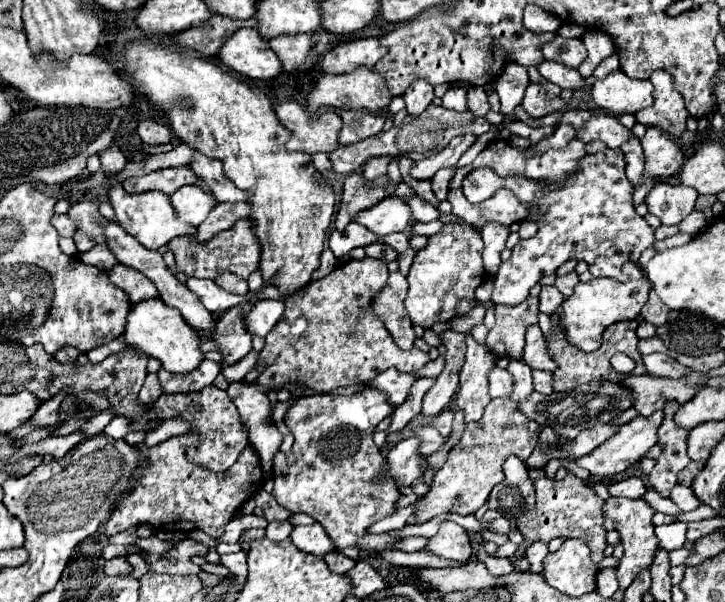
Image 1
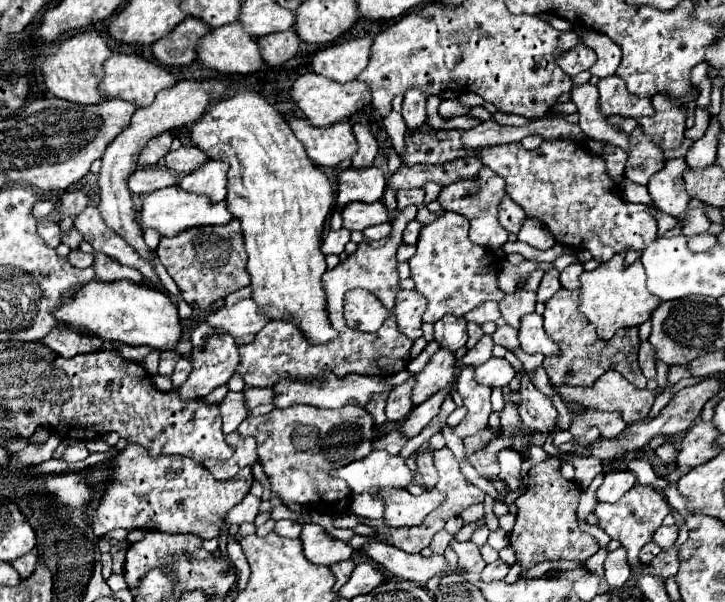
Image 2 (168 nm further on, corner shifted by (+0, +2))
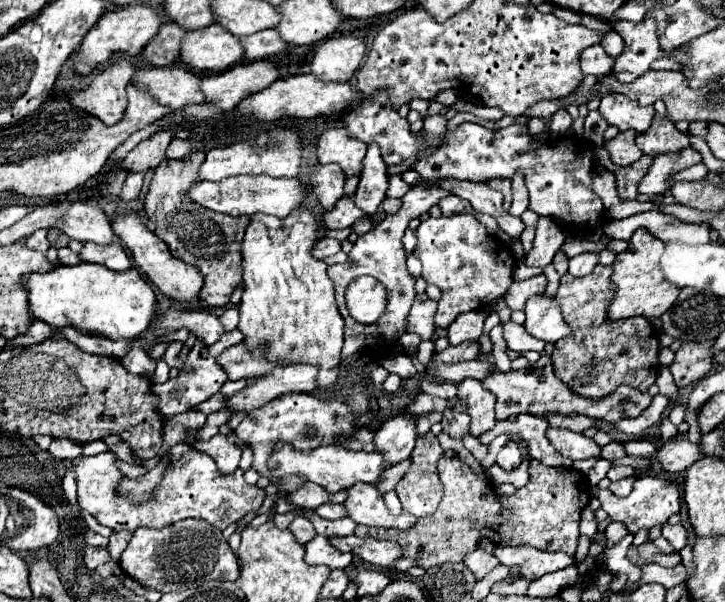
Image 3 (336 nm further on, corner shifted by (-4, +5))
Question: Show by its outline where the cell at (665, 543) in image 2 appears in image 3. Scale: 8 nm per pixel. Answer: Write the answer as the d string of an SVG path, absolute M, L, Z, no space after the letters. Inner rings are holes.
M665 523L663 525L663 537L673 545L675 551L679 551L687 543L687 529L681 523L679 525Z

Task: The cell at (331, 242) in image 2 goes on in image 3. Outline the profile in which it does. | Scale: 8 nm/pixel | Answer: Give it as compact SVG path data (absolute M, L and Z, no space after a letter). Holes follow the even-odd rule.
M325 237L325 239L319 239L315 249L313 249L313 255L317 259L325 259L329 255L335 255L341 251L341 241L339 239L333 239L333 237Z

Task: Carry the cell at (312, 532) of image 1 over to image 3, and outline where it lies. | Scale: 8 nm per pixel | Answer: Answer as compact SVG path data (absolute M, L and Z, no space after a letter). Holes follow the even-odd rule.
M315 535L305 545L305 561L309 565L327 565L329 569L345 569L353 559L353 553L343 553L335 549L325 535Z

